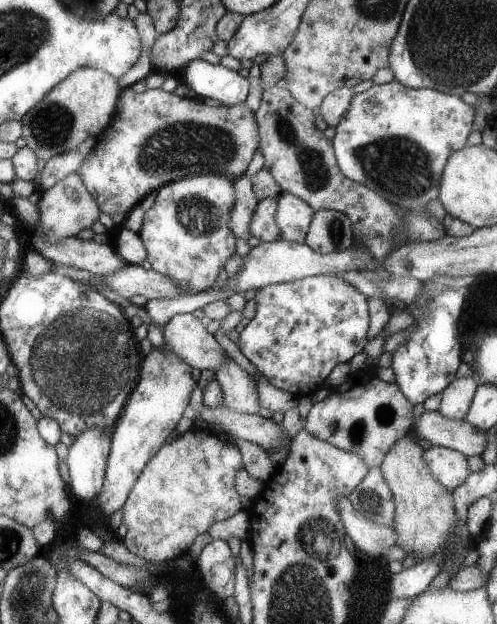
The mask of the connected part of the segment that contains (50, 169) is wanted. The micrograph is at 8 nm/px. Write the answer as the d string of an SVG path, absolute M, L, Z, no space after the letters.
M86 138L76 149L50 158L38 175L38 189L46 191L66 176L80 171L84 158L94 149L97 140L97 138Z

